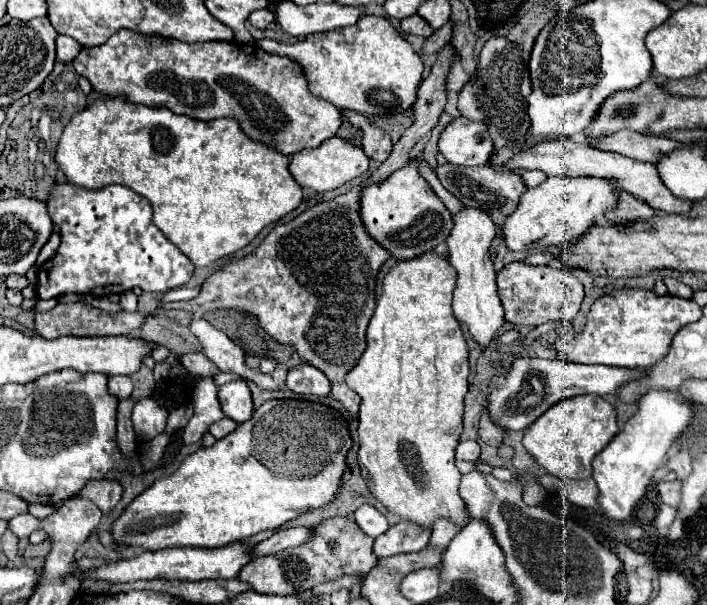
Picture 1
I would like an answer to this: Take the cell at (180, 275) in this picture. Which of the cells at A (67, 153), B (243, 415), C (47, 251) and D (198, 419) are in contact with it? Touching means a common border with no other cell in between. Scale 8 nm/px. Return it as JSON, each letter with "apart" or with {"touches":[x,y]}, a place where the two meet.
{"A":{"touches":[152,214]},"B":"apart","C":{"touches":[54,254]},"D":"apart"}

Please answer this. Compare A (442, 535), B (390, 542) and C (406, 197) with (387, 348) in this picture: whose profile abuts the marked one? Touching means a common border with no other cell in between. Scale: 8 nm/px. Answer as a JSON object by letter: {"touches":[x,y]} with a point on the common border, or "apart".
{"A":{"touches":[447,518]},"B":{"touches":[415,523]},"C":{"touches":[417,255]}}

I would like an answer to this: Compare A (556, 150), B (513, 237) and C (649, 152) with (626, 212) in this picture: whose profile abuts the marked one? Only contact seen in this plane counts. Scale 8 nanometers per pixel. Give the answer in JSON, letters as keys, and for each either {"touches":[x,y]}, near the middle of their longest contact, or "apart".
{"A":{"touches":[640,199]},"B":{"touches":[614,206]},"C":"apart"}

